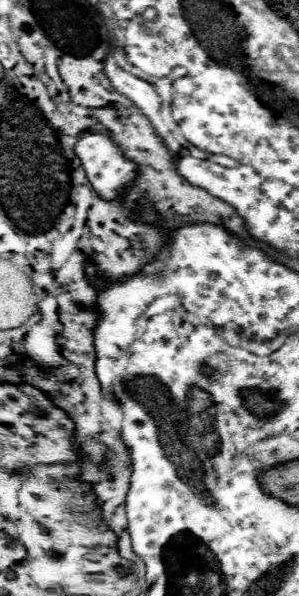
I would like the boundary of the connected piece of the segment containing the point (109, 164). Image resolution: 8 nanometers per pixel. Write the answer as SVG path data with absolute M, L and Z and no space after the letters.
M85 131L79 137L79 141L75 145L75 151L77 151L77 157L81 159L81 165L85 167L85 173L89 177L89 183L107 201L119 197L123 193L123 189L129 187L131 181L135 181L136 179L136 163L125 157L121 153L121 149L107 135L101 135L101 133L95 133L95 131Z

